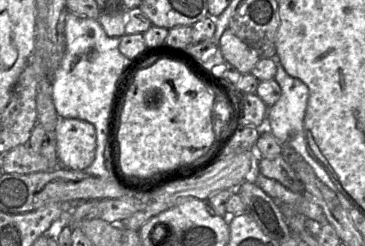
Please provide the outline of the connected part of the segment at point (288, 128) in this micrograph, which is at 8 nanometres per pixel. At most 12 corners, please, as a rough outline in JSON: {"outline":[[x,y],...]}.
{"outline":[[278,57],[275,80],[281,97],[268,109],[266,128],[283,148],[343,195],[313,155],[304,129],[309,89],[290,76]]}

